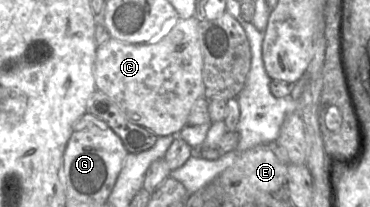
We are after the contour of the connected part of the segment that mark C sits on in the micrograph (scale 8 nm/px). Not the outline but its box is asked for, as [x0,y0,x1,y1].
[93,16,205,136]

